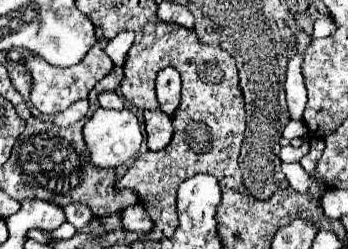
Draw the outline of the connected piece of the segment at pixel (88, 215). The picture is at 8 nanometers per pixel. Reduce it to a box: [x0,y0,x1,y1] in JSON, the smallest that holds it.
[65,203,93,231]

